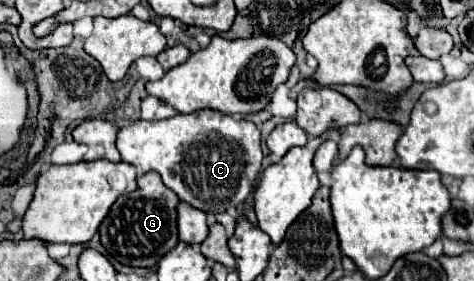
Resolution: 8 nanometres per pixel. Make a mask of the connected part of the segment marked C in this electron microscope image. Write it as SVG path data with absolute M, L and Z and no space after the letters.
M197 110L191 114L177 114L167 120L137 120L133 124L121 126L117 134L117 148L121 152L121 160L137 166L141 174L149 170L159 172L163 184L171 188L179 200L191 204L197 210L219 214L227 212L231 206L239 206L249 196L255 180L259 178L263 160L259 136L259 128L249 120L233 120L231 116L217 110Z

